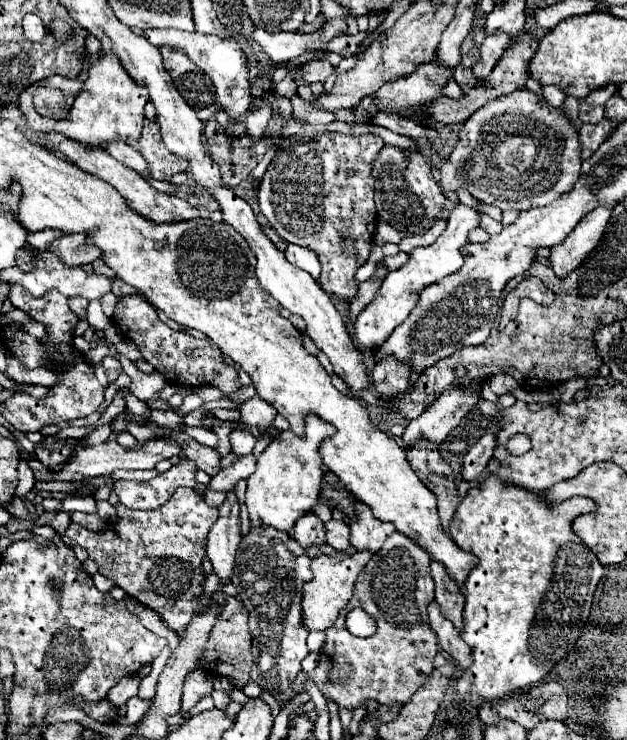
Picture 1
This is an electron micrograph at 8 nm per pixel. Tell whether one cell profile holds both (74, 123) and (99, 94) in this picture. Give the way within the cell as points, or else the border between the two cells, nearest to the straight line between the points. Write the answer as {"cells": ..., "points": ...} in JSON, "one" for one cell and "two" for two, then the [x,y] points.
{"cells":"one","points":[[88,116]]}

